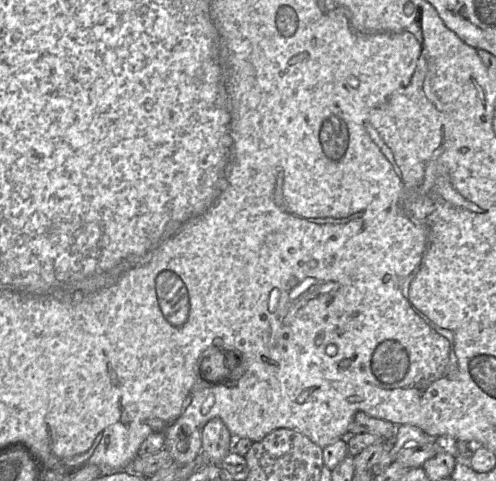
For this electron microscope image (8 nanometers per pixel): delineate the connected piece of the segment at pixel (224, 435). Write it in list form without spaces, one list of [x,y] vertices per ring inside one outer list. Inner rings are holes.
[[[220,418],[209,420],[201,429],[202,454],[210,464],[220,464],[232,450],[234,437]]]

